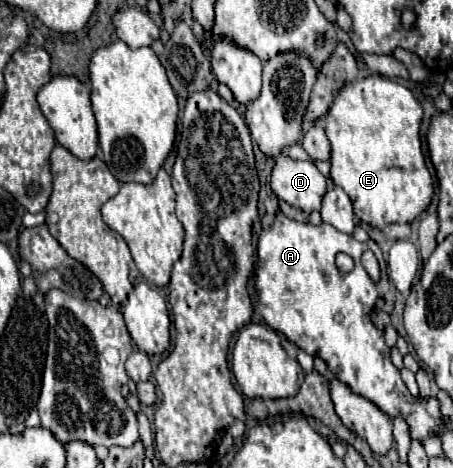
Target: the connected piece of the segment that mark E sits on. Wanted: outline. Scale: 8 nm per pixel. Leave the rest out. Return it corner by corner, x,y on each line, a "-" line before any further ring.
372,74
338,88
334,92
332,106
324,116
326,136
332,146
330,178
348,194
356,216
378,230
392,222
412,222
432,200
432,176
420,148
420,122
422,108
414,94
406,86
380,74

